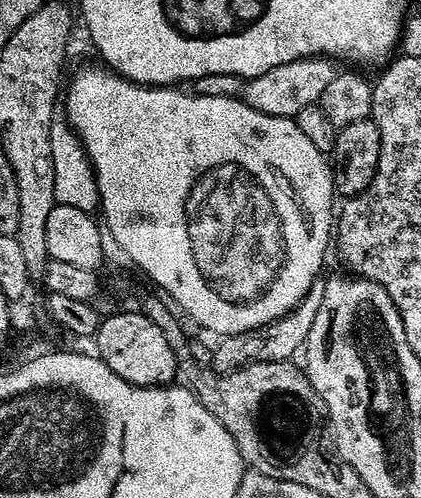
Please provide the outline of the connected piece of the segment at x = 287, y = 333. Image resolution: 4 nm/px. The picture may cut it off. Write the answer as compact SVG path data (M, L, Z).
M317 281L312 284L302 301L294 305L282 317L262 325L258 329L250 329L244 333L234 333L223 336L219 340L220 344L212 347L211 368L221 373L226 371L236 371L240 367L245 367L251 363L265 363L266 361L288 361L293 358L292 354L299 352L307 343L310 337L310 328L314 326L314 316L318 314L318 309L322 305L324 296L324 283Z

